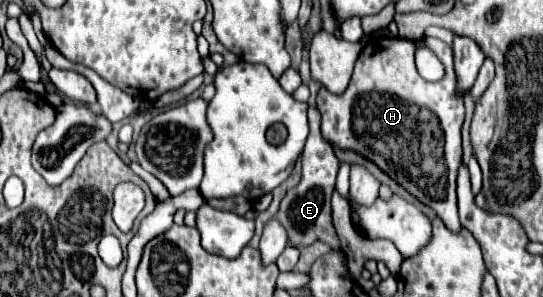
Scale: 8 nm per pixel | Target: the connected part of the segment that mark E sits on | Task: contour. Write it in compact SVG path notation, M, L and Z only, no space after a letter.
M310 107L308 119L310 119L310 135L302 151L302 181L298 183L298 187L286 193L276 217L282 221L282 225L286 225L292 245L302 249L314 241L324 241L332 249L340 249L340 239L332 227L332 215L330 215L332 213L330 197L332 197L334 183L336 183L338 157L334 155L332 145L320 133L320 113L314 107Z

